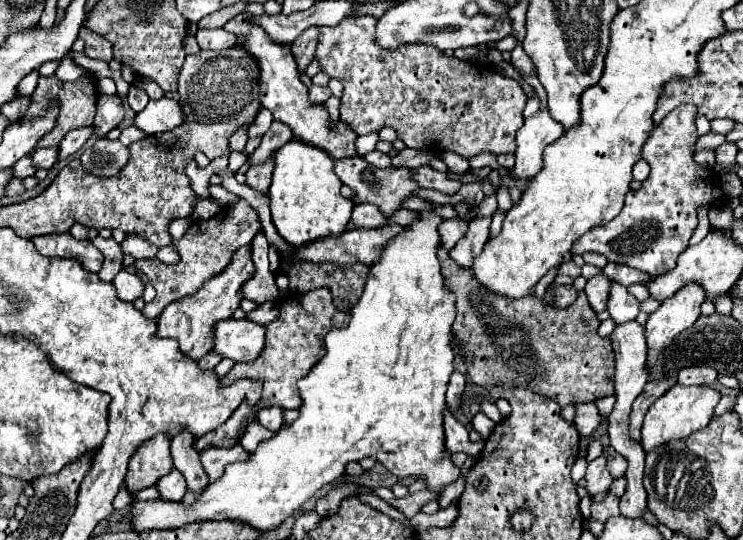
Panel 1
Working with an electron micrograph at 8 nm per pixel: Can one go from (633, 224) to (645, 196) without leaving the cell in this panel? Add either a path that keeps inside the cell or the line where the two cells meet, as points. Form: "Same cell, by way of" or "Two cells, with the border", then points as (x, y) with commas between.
Same cell, by way of (637, 210)

